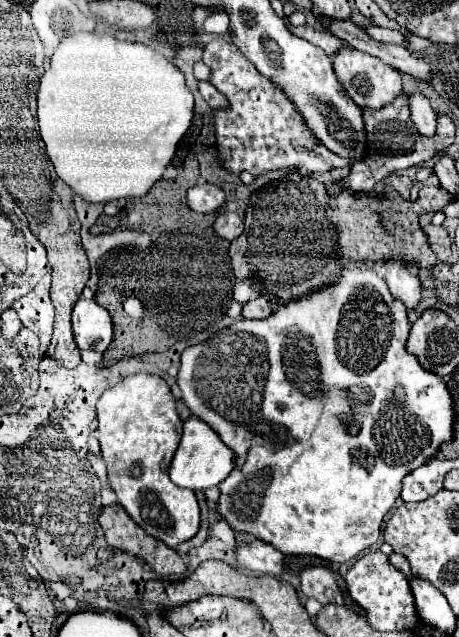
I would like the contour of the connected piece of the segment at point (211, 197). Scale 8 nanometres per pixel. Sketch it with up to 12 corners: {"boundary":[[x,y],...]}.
{"boundary":[[211,183],[187,191],[187,205],[197,213],[221,209],[225,193]]}

